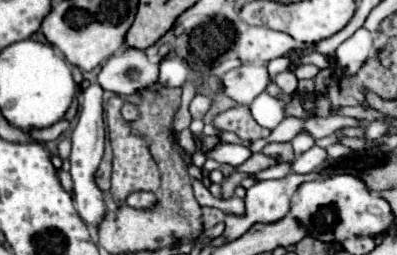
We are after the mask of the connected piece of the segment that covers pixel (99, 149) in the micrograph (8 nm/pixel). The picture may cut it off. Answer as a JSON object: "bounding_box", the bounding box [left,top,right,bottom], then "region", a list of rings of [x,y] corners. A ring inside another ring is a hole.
{"bounding_box":[68,85,106,227],"region":[[[88,85],[82,91],[82,95],[80,95],[80,117],[78,117],[78,125],[74,127],[74,131],[70,135],[70,139],[72,139],[72,153],[68,157],[68,161],[70,161],[70,175],[72,175],[72,183],[74,183],[74,207],[78,211],[78,215],[86,223],[90,223],[92,227],[96,227],[98,221],[102,221],[102,217],[106,213],[104,195],[94,183],[94,171],[98,169],[100,159],[104,155],[102,95],[104,95],[104,89],[100,85]]]}

